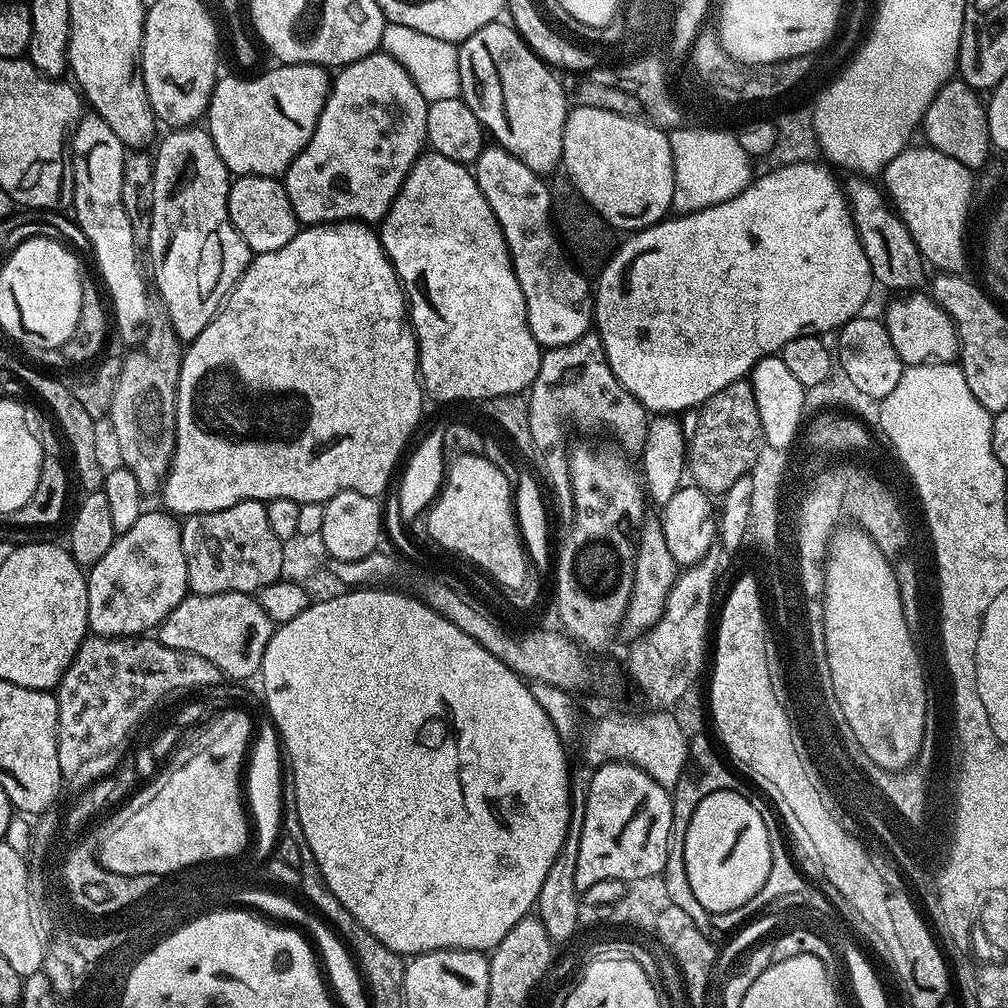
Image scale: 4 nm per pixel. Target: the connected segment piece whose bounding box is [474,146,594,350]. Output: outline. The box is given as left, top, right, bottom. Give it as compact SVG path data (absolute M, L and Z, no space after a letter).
M485 146L480 151L474 175L508 243L518 286L522 286L526 298L530 334L544 350L562 348L589 335L594 324L594 288L588 285L589 277L570 259L554 227L549 185L545 181L543 184L543 179L517 156L499 146Z

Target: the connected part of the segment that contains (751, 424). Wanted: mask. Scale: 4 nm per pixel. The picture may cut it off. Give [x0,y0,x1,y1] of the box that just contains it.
[688,378,764,494]

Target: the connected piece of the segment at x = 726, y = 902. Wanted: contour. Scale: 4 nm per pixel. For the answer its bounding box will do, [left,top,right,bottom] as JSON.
[685,790,771,914]

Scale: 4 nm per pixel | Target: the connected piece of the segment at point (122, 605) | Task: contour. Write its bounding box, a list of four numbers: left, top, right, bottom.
[86,510,188,638]

